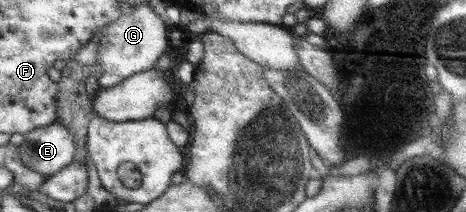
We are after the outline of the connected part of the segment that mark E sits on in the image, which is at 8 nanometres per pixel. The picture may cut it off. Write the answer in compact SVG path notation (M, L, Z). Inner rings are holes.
M55 120L52 124L45 127L40 127L31 130L31 132L25 133L25 140L17 148L17 154L19 154L19 160L31 168L33 172L39 172L39 174L52 175L55 172L68 166L75 154L75 142L73 142L73 134L63 126L58 124L59 121Z

